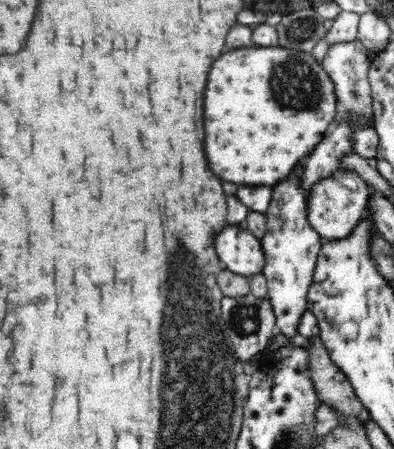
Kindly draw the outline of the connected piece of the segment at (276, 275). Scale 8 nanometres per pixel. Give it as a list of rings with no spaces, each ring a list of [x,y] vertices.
[[[292,170],[292,174],[286,180],[280,180],[272,188],[274,194],[265,212],[266,233],[260,240],[264,253],[262,273],[267,280],[267,297],[272,303],[277,318],[275,326],[277,331],[281,331],[290,338],[296,334],[296,328],[300,322],[298,318],[307,311],[306,296],[324,243],[307,219],[307,196],[300,184],[302,182],[298,178],[298,172]]]

